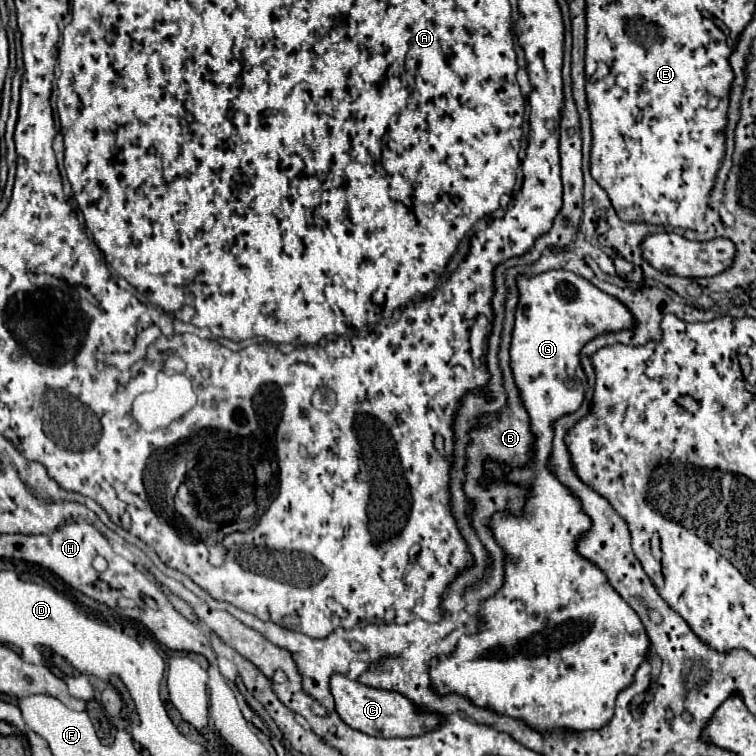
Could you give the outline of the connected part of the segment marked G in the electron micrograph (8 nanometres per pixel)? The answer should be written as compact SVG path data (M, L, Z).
M569 270L519 276L517 284L519 306L511 342L511 368L523 404L531 416L535 450L533 466L509 472L509 480L529 486L531 496L527 498L523 518L507 514L495 514L491 518L493 536L509 556L505 566L505 586L493 598L483 602L483 622L479 632L473 636L461 636L451 656L435 658L431 662L429 676L439 694L463 694L473 704L521 718L539 732L559 728L599 730L611 720L617 694L633 684L637 668L649 658L651 640L641 618L609 584L603 570L577 552L579 538L585 538L591 530L591 518L587 518L581 500L559 482L551 470L549 458L553 450L555 420L579 410L585 398L583 384L587 384L587 376L581 368L583 346L601 334L631 330L637 322L623 302Z

